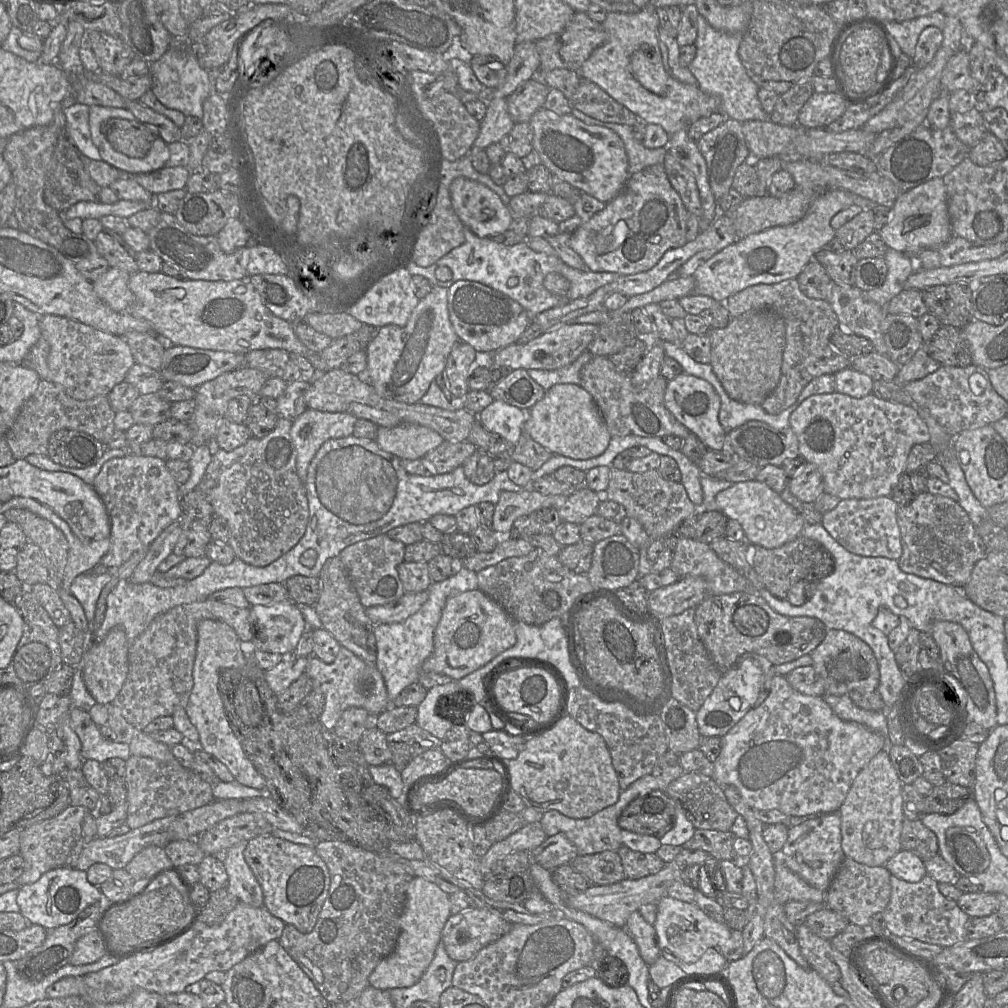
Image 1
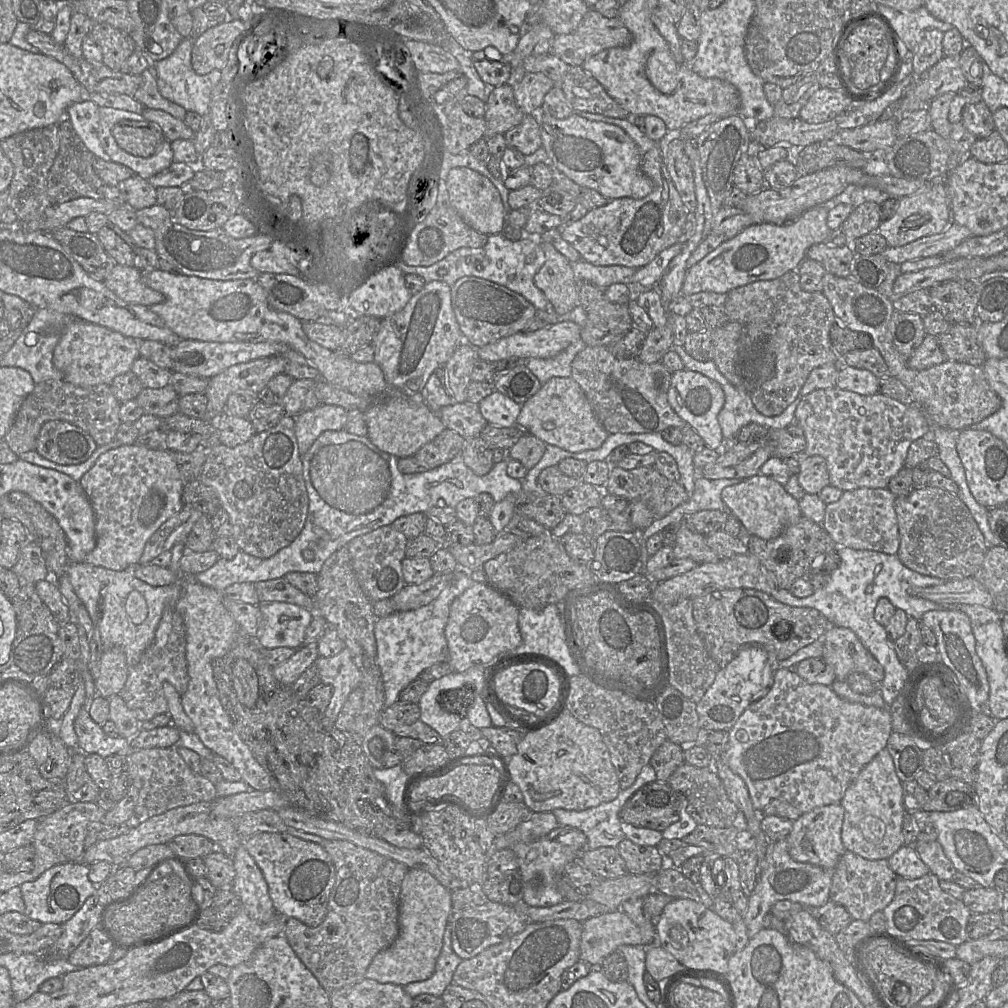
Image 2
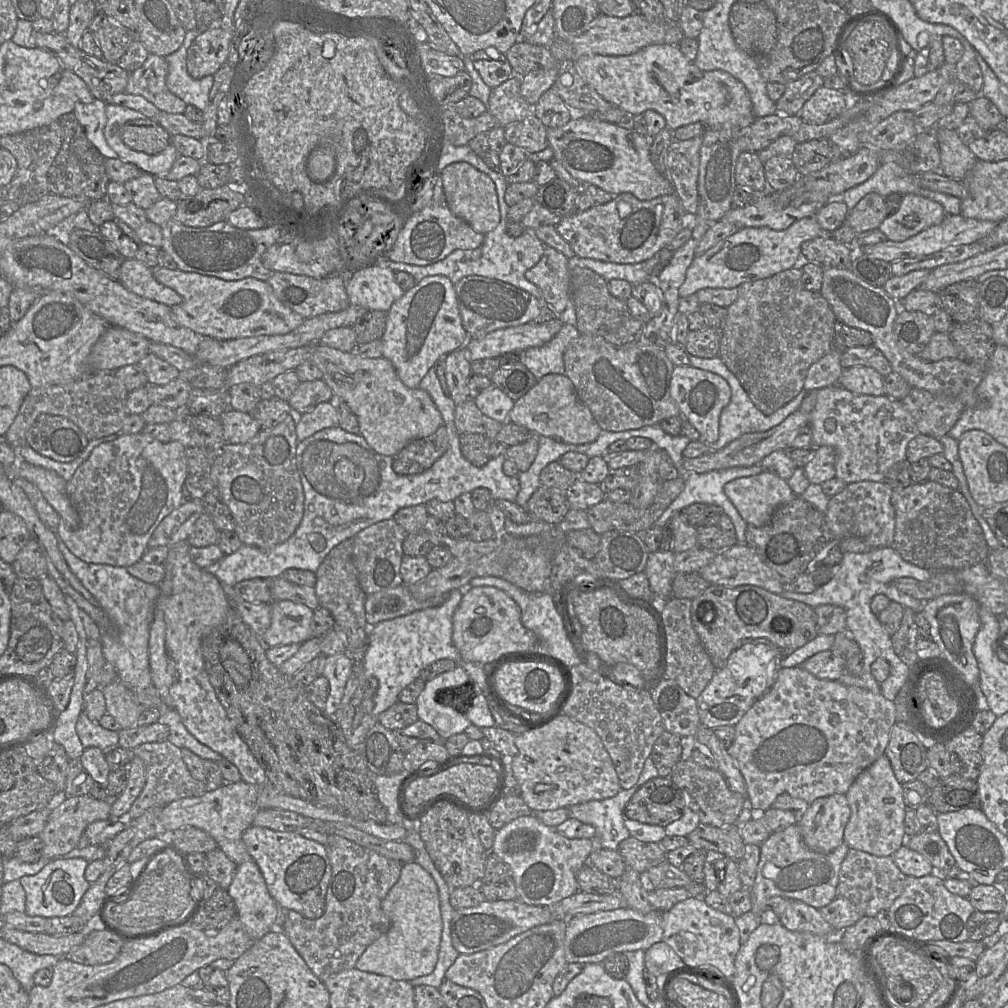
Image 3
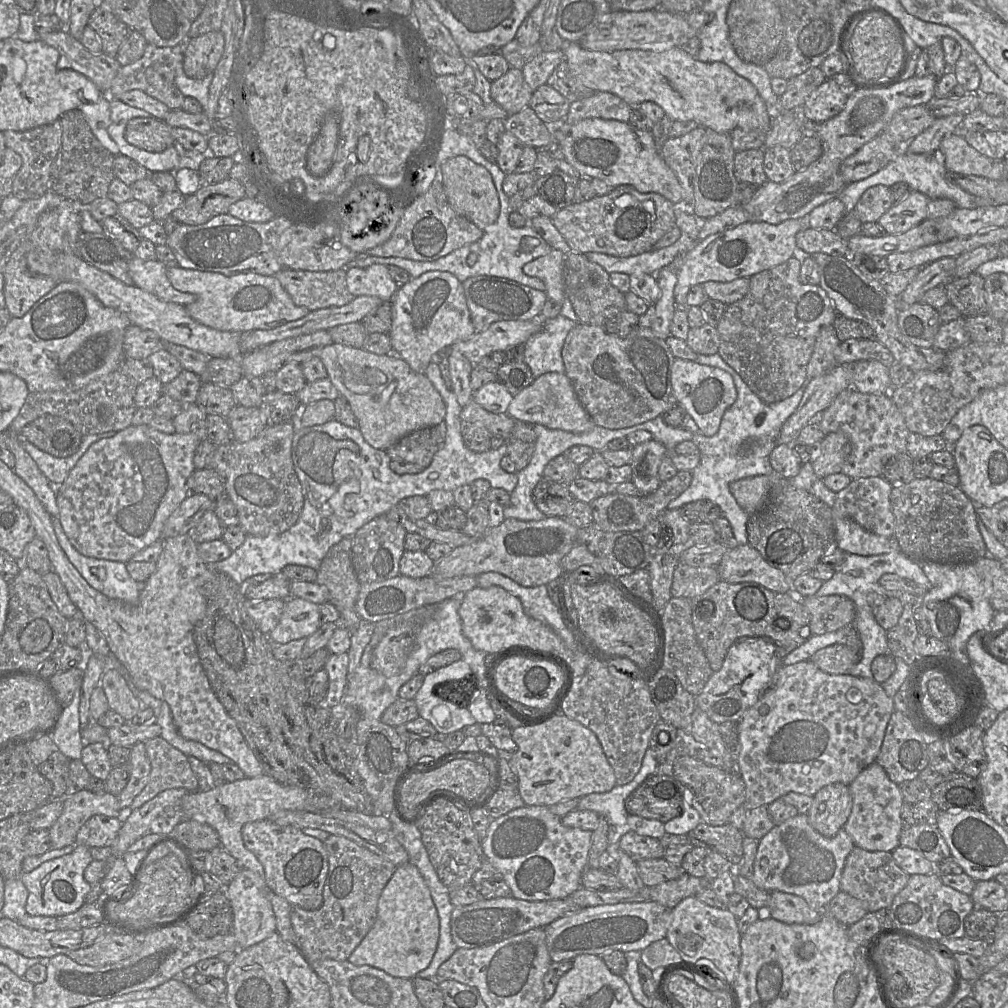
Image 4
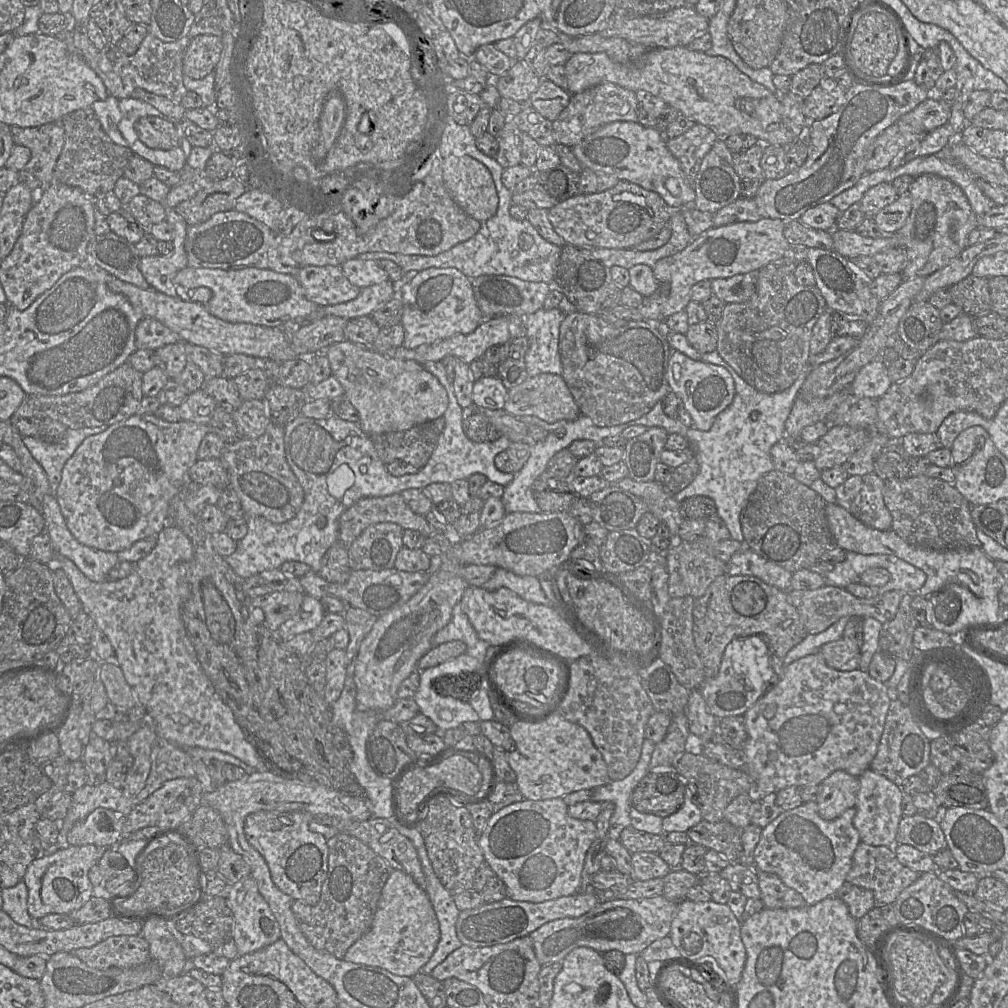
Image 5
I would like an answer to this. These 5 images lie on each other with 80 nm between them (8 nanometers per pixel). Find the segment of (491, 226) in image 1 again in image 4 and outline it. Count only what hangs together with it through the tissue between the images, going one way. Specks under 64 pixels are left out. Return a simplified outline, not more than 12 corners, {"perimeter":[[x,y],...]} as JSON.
{"perimeter":[[459,155],[441,165],[453,210],[481,230],[500,212],[489,171]]}

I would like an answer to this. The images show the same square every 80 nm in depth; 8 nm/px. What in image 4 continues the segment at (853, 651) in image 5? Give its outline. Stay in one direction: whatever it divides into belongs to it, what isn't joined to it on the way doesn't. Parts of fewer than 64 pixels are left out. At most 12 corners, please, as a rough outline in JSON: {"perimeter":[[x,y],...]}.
{"perimeter":[[846,644],[818,650],[810,660],[828,674],[849,674],[858,655]]}

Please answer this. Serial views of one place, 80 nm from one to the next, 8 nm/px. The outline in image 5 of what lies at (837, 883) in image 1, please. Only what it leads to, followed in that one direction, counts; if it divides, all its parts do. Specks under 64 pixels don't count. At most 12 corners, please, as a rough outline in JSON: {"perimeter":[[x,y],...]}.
{"perimeter":[[857,846],[845,881],[894,903],[920,873],[894,847]]}

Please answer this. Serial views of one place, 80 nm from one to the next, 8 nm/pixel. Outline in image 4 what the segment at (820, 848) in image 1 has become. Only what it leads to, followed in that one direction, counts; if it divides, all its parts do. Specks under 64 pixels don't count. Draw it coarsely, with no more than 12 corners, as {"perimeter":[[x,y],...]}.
{"perimeter":[[832,783],[814,796],[810,825],[833,837],[851,814],[849,785]]}

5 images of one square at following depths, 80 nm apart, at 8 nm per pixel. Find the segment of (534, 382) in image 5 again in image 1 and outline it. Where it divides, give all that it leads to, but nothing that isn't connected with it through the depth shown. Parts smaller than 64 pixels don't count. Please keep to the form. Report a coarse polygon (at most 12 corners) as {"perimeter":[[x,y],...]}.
{"perimeter":[[556,384],[524,431],[552,454],[601,455],[612,437],[592,396]]}

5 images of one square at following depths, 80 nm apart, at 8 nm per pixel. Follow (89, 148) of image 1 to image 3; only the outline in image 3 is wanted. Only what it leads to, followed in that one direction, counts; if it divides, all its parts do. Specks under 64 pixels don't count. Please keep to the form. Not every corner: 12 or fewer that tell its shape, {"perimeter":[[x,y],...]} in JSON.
{"perimeter":[[106,102],[77,103],[73,110],[89,141],[109,159]]}

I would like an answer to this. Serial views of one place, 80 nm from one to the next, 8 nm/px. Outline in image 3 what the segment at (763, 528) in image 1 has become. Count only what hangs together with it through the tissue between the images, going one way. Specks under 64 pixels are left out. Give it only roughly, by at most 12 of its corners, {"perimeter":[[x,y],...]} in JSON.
{"perimeter":[[769,471],[734,479],[724,492],[747,525],[767,525],[796,497]]}

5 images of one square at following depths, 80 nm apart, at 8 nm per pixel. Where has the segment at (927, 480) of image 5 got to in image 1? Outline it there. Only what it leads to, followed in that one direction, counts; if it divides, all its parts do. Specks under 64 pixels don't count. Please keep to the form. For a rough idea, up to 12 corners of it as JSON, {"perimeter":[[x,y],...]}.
{"perimeter":[[928,491],[899,505],[905,573],[963,587],[988,553],[967,512]]}

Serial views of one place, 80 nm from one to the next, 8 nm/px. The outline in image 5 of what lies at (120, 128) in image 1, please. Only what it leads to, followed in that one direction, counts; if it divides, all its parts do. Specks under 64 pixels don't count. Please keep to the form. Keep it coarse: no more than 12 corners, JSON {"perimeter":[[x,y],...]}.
{"perimeter":[[146,116],[134,124],[151,149],[180,147],[176,125]]}

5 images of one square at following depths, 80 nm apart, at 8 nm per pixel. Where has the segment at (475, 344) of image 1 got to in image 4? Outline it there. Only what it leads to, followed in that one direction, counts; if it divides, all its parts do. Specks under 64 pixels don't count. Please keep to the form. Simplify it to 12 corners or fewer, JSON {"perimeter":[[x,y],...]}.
{"perimeter":[[494,276],[462,286],[475,333],[539,319],[545,291]]}

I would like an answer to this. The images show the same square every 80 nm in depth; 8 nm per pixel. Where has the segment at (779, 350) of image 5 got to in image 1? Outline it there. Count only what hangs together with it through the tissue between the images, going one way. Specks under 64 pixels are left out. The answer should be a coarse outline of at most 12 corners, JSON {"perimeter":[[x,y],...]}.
{"perimeter":[[796,278],[749,286],[732,318],[768,310],[785,323],[779,382],[760,405],[779,414],[813,379],[850,367],[830,347],[840,325]]}

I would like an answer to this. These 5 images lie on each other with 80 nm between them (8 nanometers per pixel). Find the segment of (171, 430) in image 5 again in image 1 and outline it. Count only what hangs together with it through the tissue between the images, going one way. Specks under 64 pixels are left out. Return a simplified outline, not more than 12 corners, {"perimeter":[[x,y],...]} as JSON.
{"perimeter":[[127,454],[92,487],[119,568],[183,514],[166,460]]}

